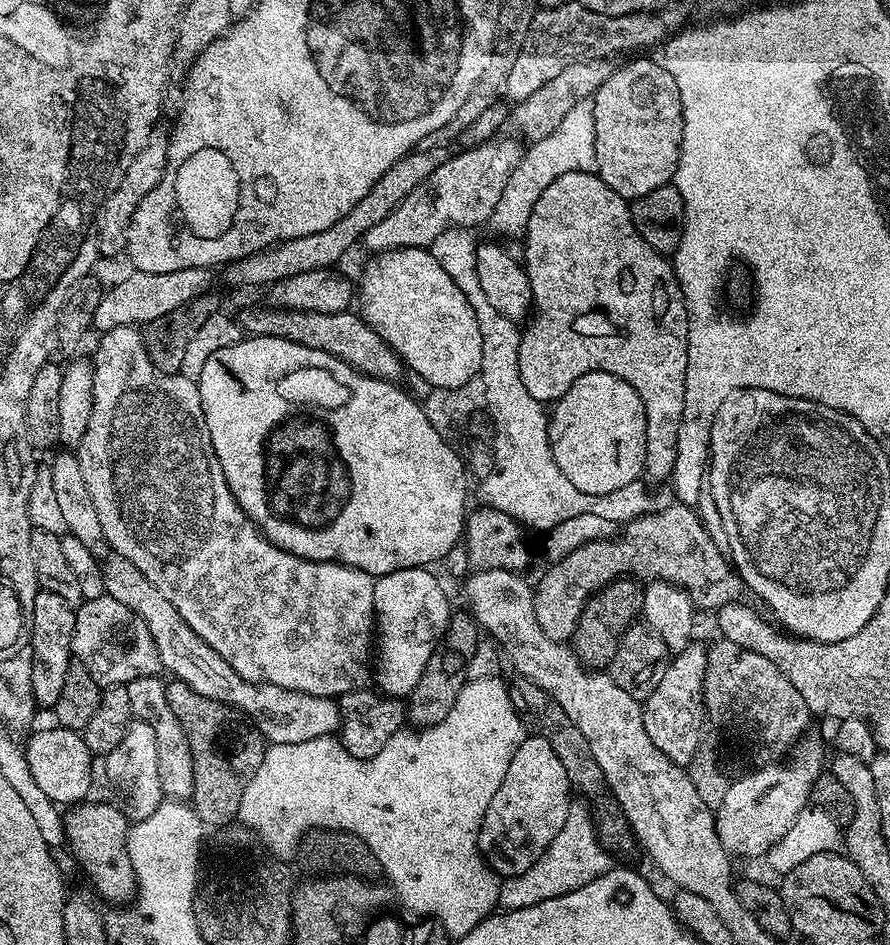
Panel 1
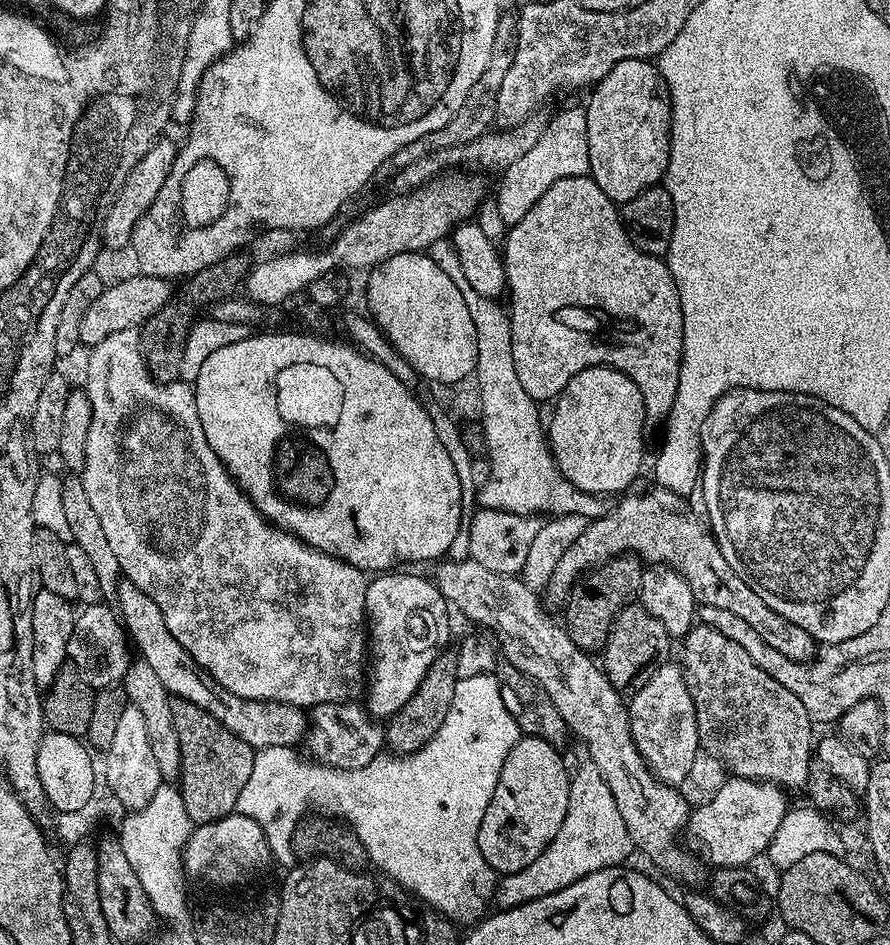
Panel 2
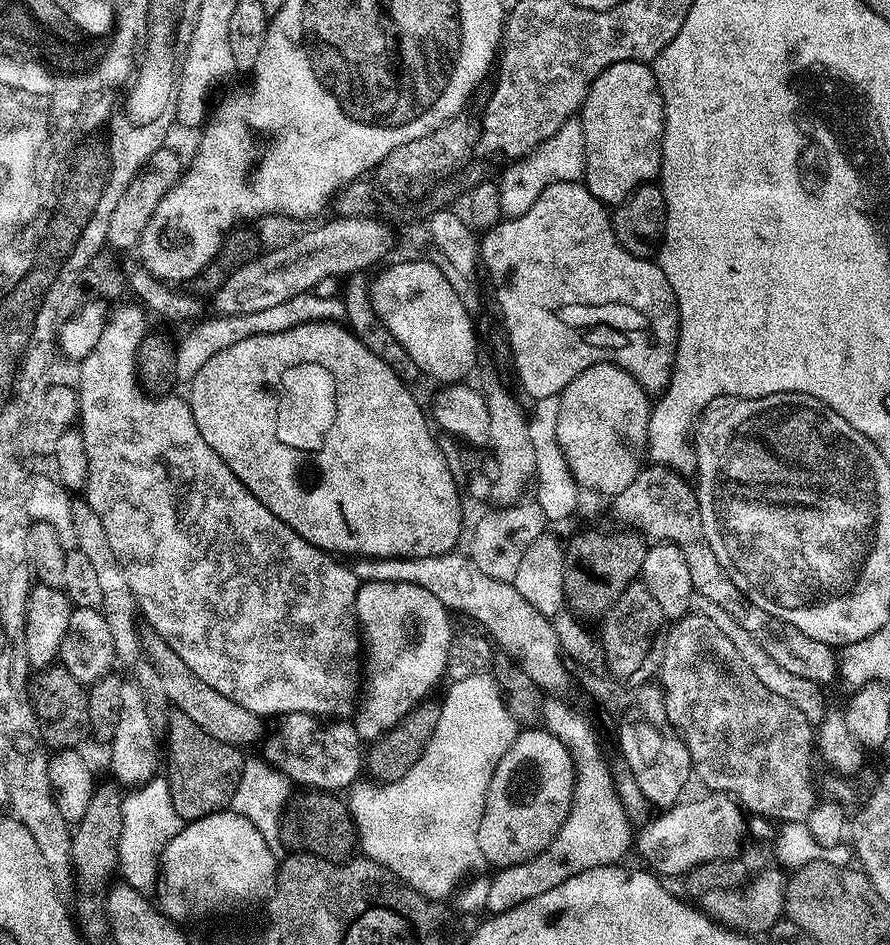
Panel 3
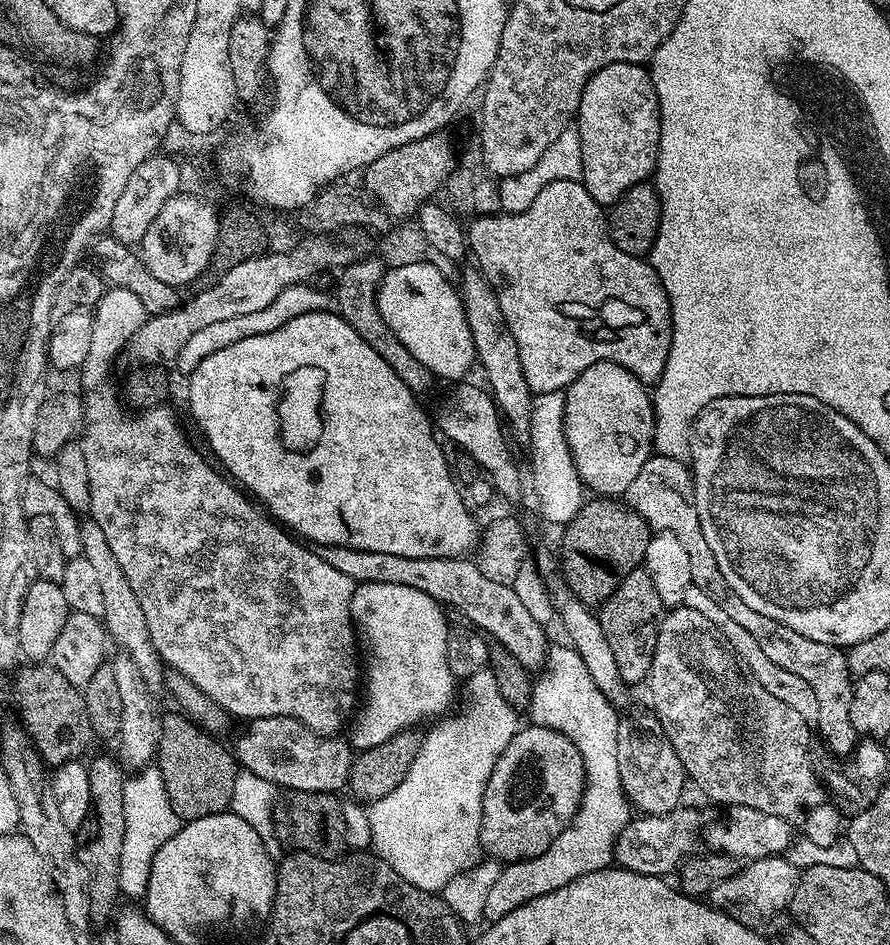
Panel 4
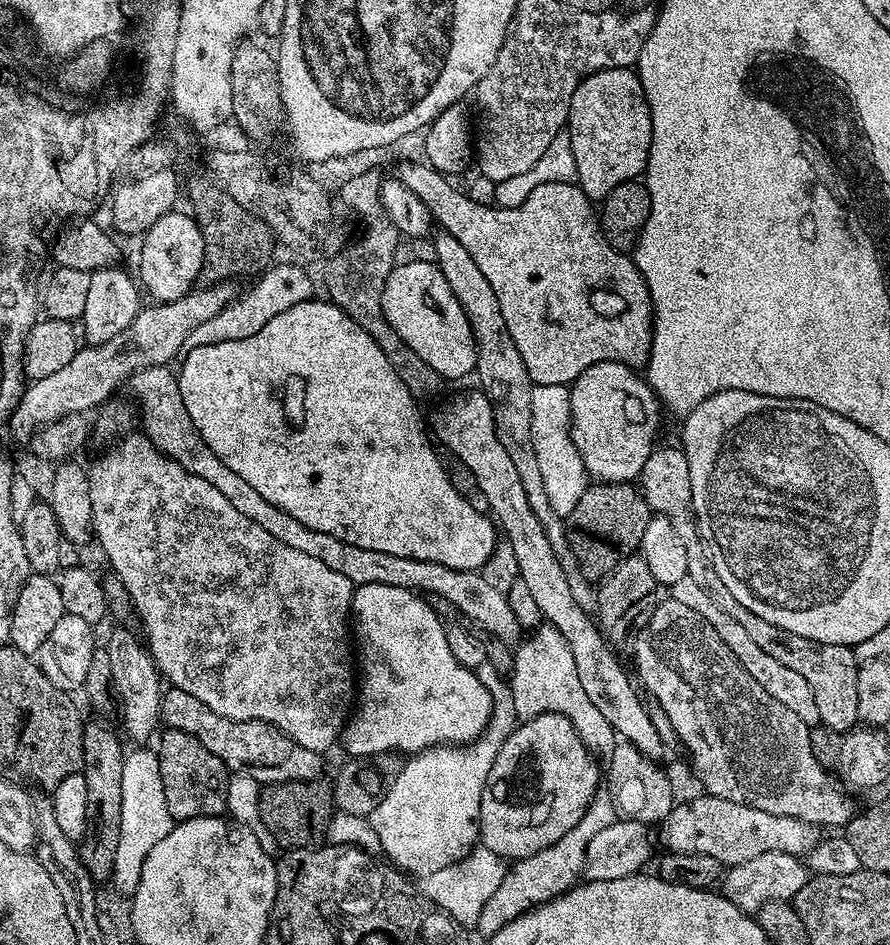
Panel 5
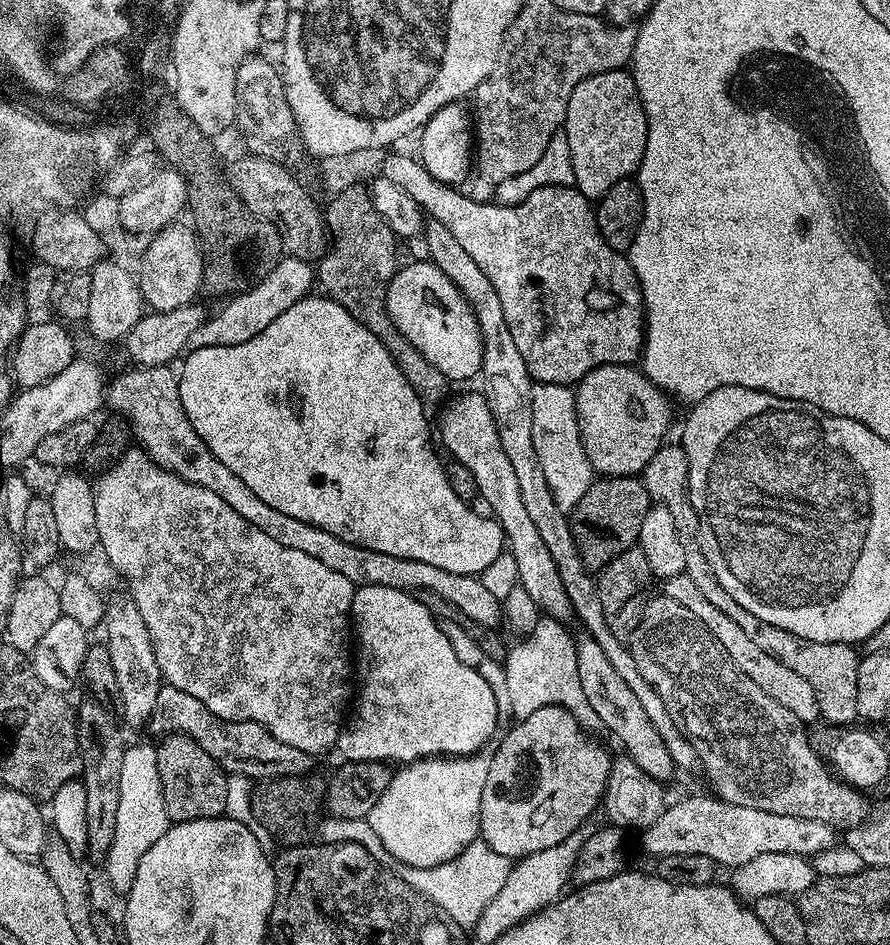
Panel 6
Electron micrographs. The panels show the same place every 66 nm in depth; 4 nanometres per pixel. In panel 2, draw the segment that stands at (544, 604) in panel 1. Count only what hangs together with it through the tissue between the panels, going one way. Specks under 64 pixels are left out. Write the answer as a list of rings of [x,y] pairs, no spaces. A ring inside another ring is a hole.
[[[652,486],[649,492],[641,496],[628,494],[623,497],[620,505],[608,511],[604,517],[591,521],[586,530],[558,558],[558,566],[554,566],[554,574],[550,578],[546,595],[554,603],[563,605],[576,587],[582,574],[593,568],[599,568],[607,560],[613,560],[621,554],[635,553],[641,561],[648,564],[666,564],[678,570],[686,582],[690,582],[690,590],[694,594],[697,605],[718,606],[718,610],[730,610],[730,614],[738,614],[745,622],[750,622],[762,640],[774,646],[778,654],[786,654],[786,658],[811,662],[818,655],[818,641],[802,626],[794,626],[778,610],[770,610],[738,574],[734,574],[734,566],[726,562],[720,544],[703,519],[696,517],[694,509],[683,496],[674,494],[666,488]]]

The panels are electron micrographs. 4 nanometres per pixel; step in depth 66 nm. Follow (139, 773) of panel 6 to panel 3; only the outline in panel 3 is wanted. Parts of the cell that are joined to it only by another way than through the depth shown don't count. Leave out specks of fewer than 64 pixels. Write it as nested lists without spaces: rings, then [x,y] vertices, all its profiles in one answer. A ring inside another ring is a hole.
[[[153,778],[129,792],[132,793],[124,796],[122,806],[118,868],[121,873],[124,871],[125,881],[139,882],[141,885],[152,884],[155,880],[157,883],[162,872],[164,847],[173,840],[178,831],[178,817],[170,798],[170,786],[167,779]]]

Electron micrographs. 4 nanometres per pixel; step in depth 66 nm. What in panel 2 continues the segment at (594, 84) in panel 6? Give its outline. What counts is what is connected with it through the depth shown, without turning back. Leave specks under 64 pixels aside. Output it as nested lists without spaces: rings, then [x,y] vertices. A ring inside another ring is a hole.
[[[652,60],[618,62],[618,66],[596,81],[591,92],[592,97],[584,108],[590,154],[588,172],[592,180],[598,182],[602,194],[622,206],[630,202],[630,198],[642,194],[642,190],[655,188],[663,181],[672,145],[672,99],[659,67]]]

